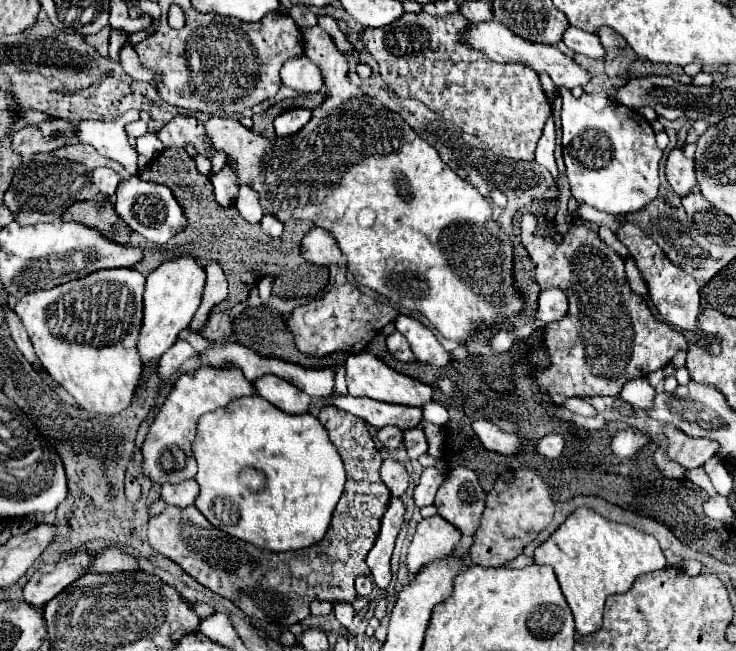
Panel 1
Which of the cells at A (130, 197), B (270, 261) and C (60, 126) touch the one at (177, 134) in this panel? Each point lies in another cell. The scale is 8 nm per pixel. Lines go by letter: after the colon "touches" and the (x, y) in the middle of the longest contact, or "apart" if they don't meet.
A: apart
B: touches (175, 147)
C: apart

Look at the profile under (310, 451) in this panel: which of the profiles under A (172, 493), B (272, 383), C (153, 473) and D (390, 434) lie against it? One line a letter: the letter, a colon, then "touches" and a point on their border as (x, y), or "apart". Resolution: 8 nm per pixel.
A: touches (198, 492)
B: touches (278, 407)
C: touches (195, 429)
D: apart

